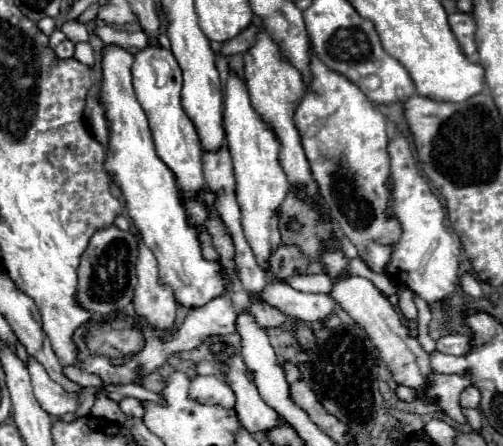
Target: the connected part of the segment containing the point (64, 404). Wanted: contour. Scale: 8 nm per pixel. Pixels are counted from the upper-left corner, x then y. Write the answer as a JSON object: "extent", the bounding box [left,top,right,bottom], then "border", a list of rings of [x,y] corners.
{"extent":[28,359,78,417],"border":[[[28,359],[28,371],[32,377],[32,387],[34,387],[34,395],[40,403],[40,407],[54,417],[66,415],[66,413],[76,413],[78,409],[78,393],[68,393],[60,383],[52,381],[46,373],[46,369],[36,361],[36,359]]]}

